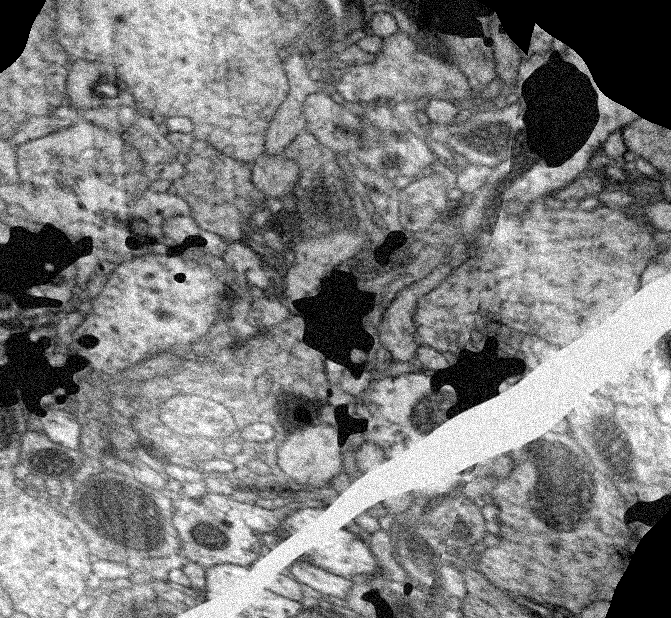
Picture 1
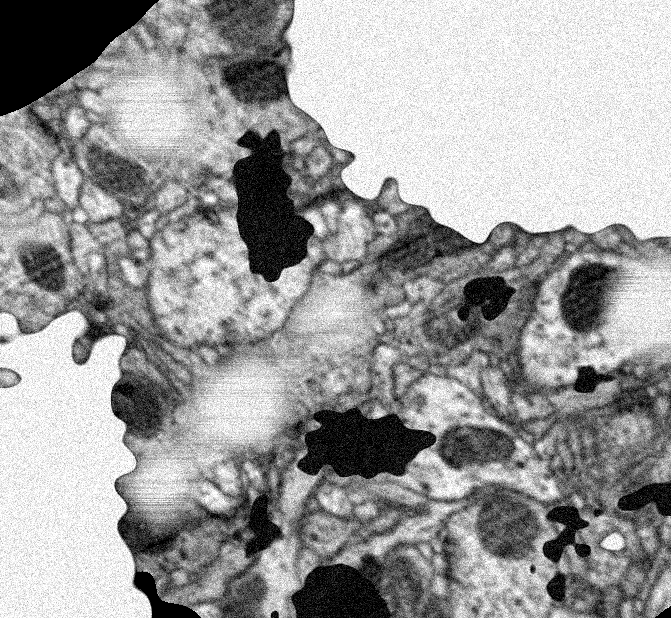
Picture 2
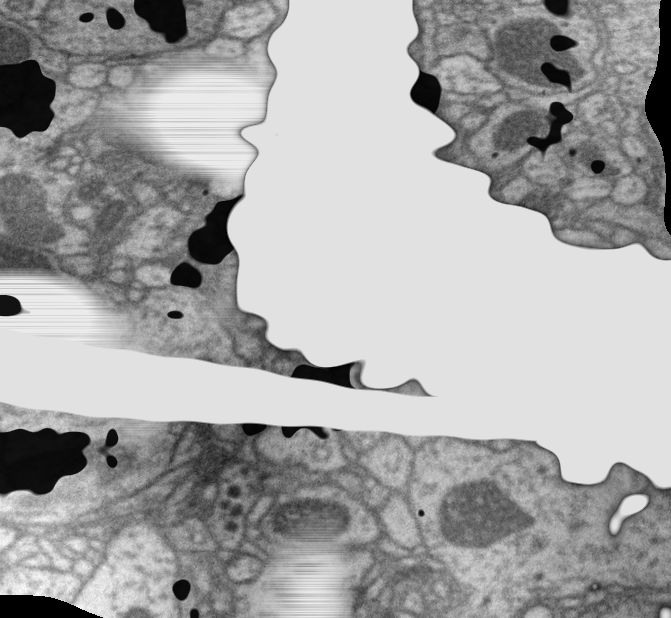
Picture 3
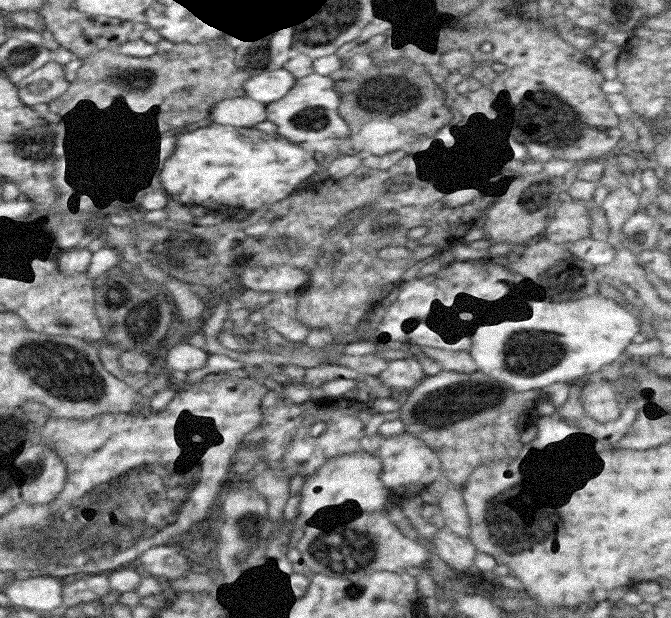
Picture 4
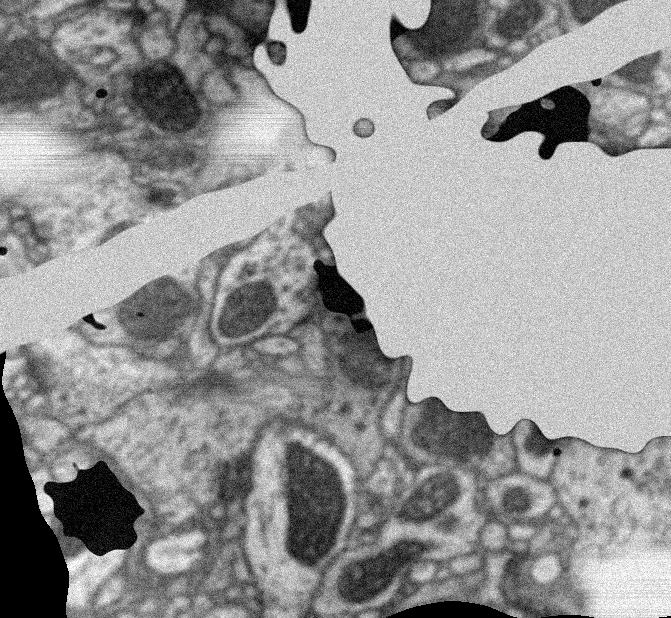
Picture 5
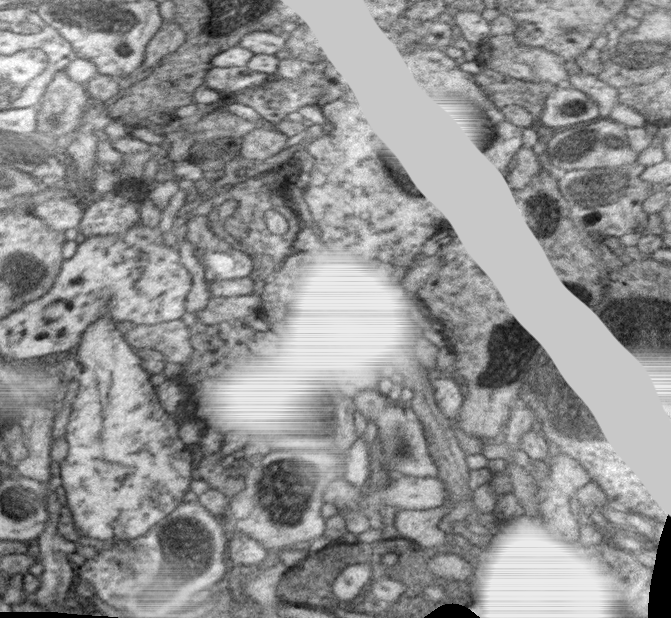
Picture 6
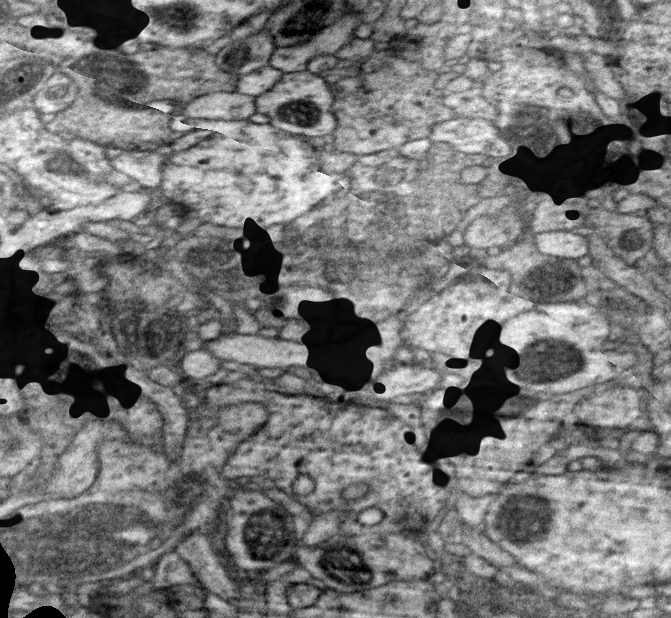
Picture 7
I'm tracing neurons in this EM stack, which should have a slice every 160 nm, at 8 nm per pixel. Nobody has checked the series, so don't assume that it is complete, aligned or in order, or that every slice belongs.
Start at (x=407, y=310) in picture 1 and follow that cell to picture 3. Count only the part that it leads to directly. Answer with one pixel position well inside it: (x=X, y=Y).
(x=191, y=445)

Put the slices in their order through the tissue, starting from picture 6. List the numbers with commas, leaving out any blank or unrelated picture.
6, 2, 5, 1, 3, 4, 7

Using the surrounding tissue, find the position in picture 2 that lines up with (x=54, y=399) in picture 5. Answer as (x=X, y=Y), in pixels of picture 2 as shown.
(x=636, y=580)

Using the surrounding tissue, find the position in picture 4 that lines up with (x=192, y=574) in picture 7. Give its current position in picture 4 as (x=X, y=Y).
(x=179, y=567)

